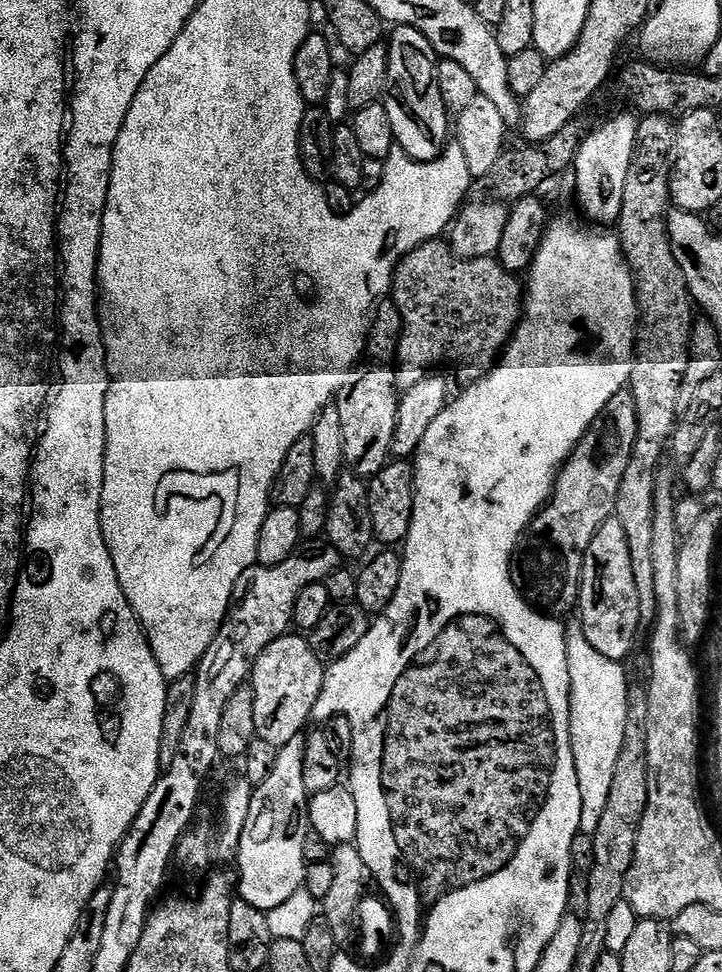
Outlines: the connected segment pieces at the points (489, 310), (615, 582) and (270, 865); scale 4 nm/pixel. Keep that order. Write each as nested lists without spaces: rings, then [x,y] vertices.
[[[443,239],[427,240],[400,259],[392,276],[390,299],[396,305],[404,329],[396,351],[398,376],[409,385],[418,383],[435,364],[465,364],[468,368],[487,370],[499,361],[516,331],[522,315],[522,284],[507,272],[499,259],[487,256],[477,260],[461,260]]]
[[[615,518],[602,522],[584,555],[579,612],[590,646],[594,646],[594,650],[598,650],[598,654],[603,654],[605,658],[627,661],[627,656],[636,644],[636,628],[641,627],[638,586],[631,566],[626,530],[622,530],[622,523]]]
[[[299,735],[278,749],[274,770],[270,770],[266,782],[255,785],[244,836],[236,851],[234,864],[240,867],[239,899],[250,902],[250,906],[265,914],[286,902],[304,884],[303,848],[309,832],[307,812],[310,799],[302,775],[305,746],[305,739]]]

